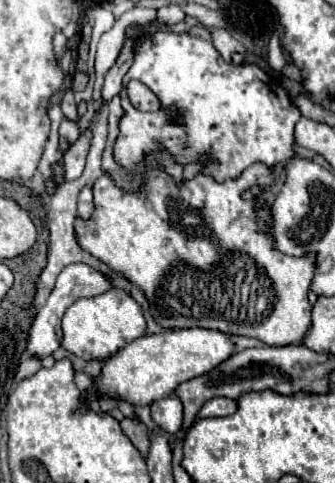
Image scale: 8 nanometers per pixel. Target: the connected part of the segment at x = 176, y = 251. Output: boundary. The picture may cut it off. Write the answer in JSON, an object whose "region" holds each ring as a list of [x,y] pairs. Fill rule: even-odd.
{"region":[[[253,163],[237,179],[217,183],[209,175],[195,175],[189,181],[175,183],[165,169],[145,169],[143,191],[121,191],[109,173],[103,173],[95,185],[95,209],[89,219],[75,217],[75,235],[83,251],[105,263],[111,271],[121,273],[127,281],[137,285],[147,301],[153,319],[163,329],[205,327],[227,335],[255,337],[267,345],[281,347],[301,343],[311,327],[311,303],[307,299],[309,285],[315,273],[315,255],[291,257],[275,249],[271,235],[273,217],[267,207],[259,207],[259,197],[243,199],[243,191],[251,187],[271,187],[275,175],[265,163]],[[169,199],[183,199],[187,207],[197,209],[205,221],[205,237],[191,237],[171,223]]]}

